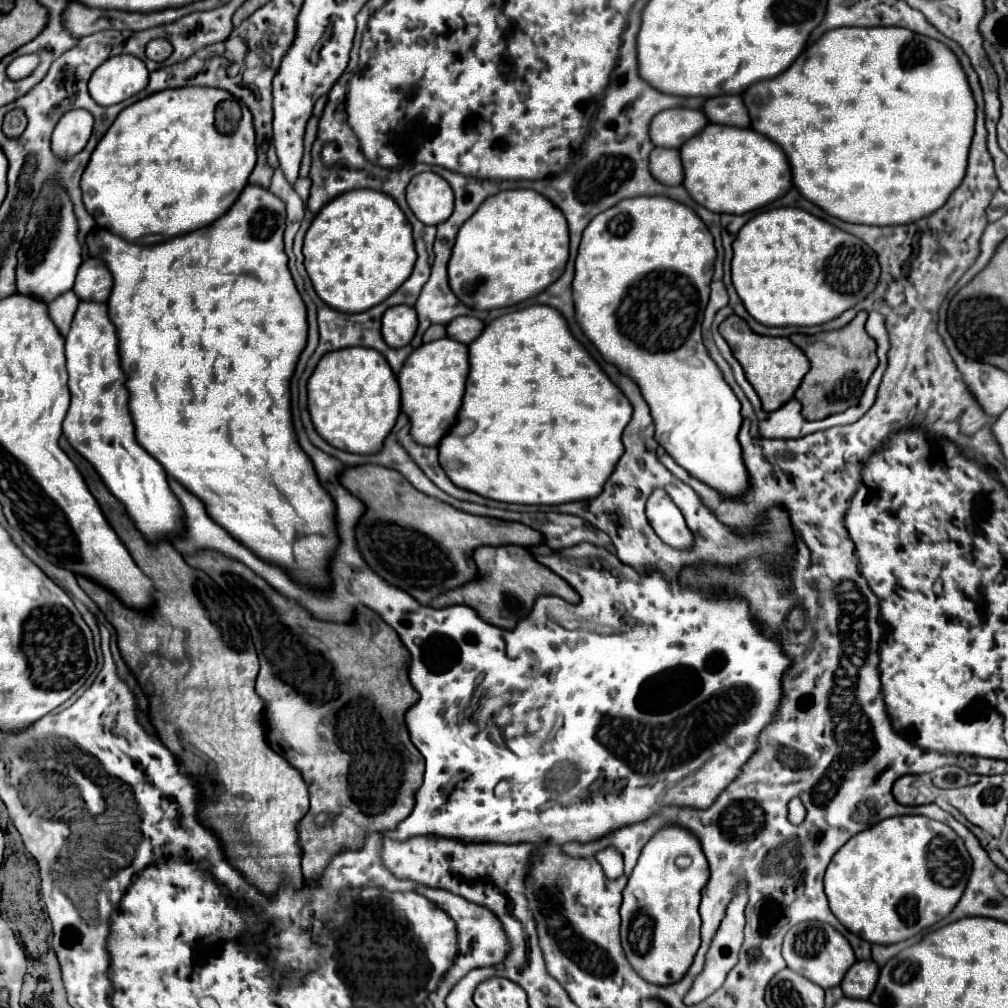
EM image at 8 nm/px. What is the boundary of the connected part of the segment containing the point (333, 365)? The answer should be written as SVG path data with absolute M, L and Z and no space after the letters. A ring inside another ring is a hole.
M348 347L326 353L308 381L308 409L312 423L330 445L372 455L380 451L384 439L396 425L400 413L400 387L388 361L376 349Z

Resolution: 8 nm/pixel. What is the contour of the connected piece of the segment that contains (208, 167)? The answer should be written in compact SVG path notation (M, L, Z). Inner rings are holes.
M212 87L168 89L168 91L154 93L154 95L146 97L146 99L142 99L142 101L126 107L116 117L116 121L112 123L112 127L106 131L106 135L100 139L100 143L96 145L96 149L94 149L94 153L90 157L88 169L82 173L80 189L82 189L82 201L84 201L86 211L94 217L94 221L96 221L96 225L100 229L108 229L110 233L120 235L120 237L124 237L124 241L131 241L132 243L136 243L136 245L156 245L156 243L168 241L172 237L186 235L190 231L196 231L196 229L202 229L206 225L210 225L212 221L216 221L218 217L222 217L234 205L234 201L240 197L240 193L248 185L248 177L250 177L250 173L252 173L252 169L256 165L256 161L254 161L254 155L256 155L254 137L250 137L250 139L236 139L234 137L234 141L230 141L228 135L246 137L246 107L242 107L242 103L236 97L232 97L228 91L224 91L224 89L212 89Z

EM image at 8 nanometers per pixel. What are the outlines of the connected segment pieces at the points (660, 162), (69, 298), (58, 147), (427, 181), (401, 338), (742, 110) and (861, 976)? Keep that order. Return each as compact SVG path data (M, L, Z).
M656 147L650 153L650 171L654 179L658 179L664 185L680 185L680 153L678 149L666 149Z
M68 291L64 293L62 297L58 297L56 301L48 303L48 315L50 319L54 321L54 325L58 327L60 335L66 337L68 335L68 329L72 325L72 317L76 313L76 307L78 307L78 297L74 295L74 291Z
M72 109L70 113L66 113L52 133L52 153L60 161L72 159L88 143L92 125L94 119L84 109Z
M420 173L412 177L406 197L414 215L426 225L438 225L454 211L454 193L436 173Z
M396 305L386 309L382 317L382 337L390 347L406 347L416 335L416 311L410 305Z
M740 95L712 97L704 103L702 111L710 119L710 123L736 125L736 127L750 127L750 123L752 123L752 119L748 117L748 109Z
M856 961L842 979L842 991L850 999L868 999L878 981L878 965L874 961Z

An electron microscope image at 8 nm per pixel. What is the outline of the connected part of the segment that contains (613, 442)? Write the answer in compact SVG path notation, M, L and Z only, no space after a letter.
M532 305L532 307L512 311L512 313L506 313L498 319L494 319L492 323L486 325L482 335L474 343L470 343L470 375L466 381L466 393L464 393L462 407L460 407L460 419L472 421L474 431L468 435L448 433L440 441L440 447L438 447L440 449L440 463L446 469L448 477L458 487L464 487L468 491L474 491L474 493L480 493L484 497L504 501L504 503L560 505L560 503L584 501L584 499L596 497L596 493L600 493L600 489L604 489L604 481L612 475L616 461L624 453L624 443L620 441L620 437L622 437L624 425L628 425L628 421L632 419L632 405L620 393L620 389L616 389L616 385L612 385L608 375L598 367L598 363L590 357L590 353L574 339L574 335L570 333L568 323L562 317L562 313L554 307L548 307L548 305Z

